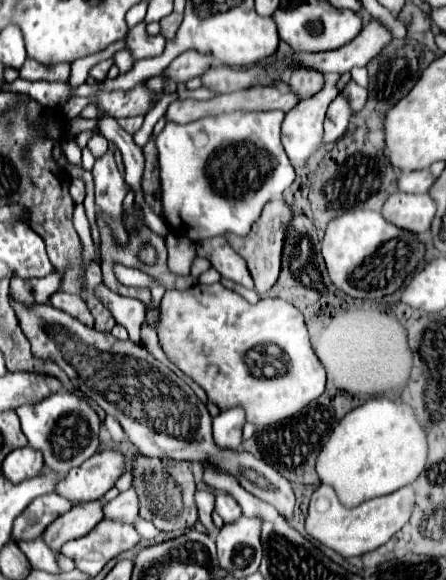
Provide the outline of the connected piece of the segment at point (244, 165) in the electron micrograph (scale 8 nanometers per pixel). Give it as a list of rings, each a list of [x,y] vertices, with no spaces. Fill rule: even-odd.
[[[257,111],[187,125],[167,123],[157,135],[157,159],[161,163],[163,217],[169,229],[193,243],[227,233],[245,237],[265,203],[281,197],[295,181],[295,169],[281,145],[283,117],[283,111]]]

